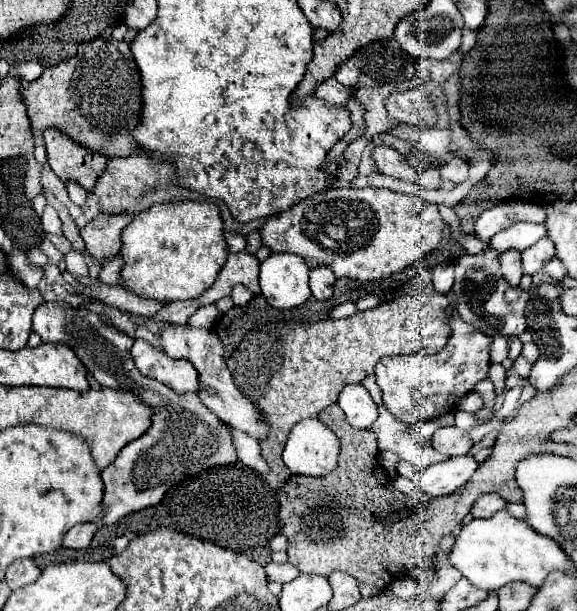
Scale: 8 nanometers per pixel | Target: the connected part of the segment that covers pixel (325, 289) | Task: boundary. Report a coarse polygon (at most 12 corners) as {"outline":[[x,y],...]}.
{"outline":[[328,267],[310,273],[310,291],[318,301],[332,297],[336,277]]}

